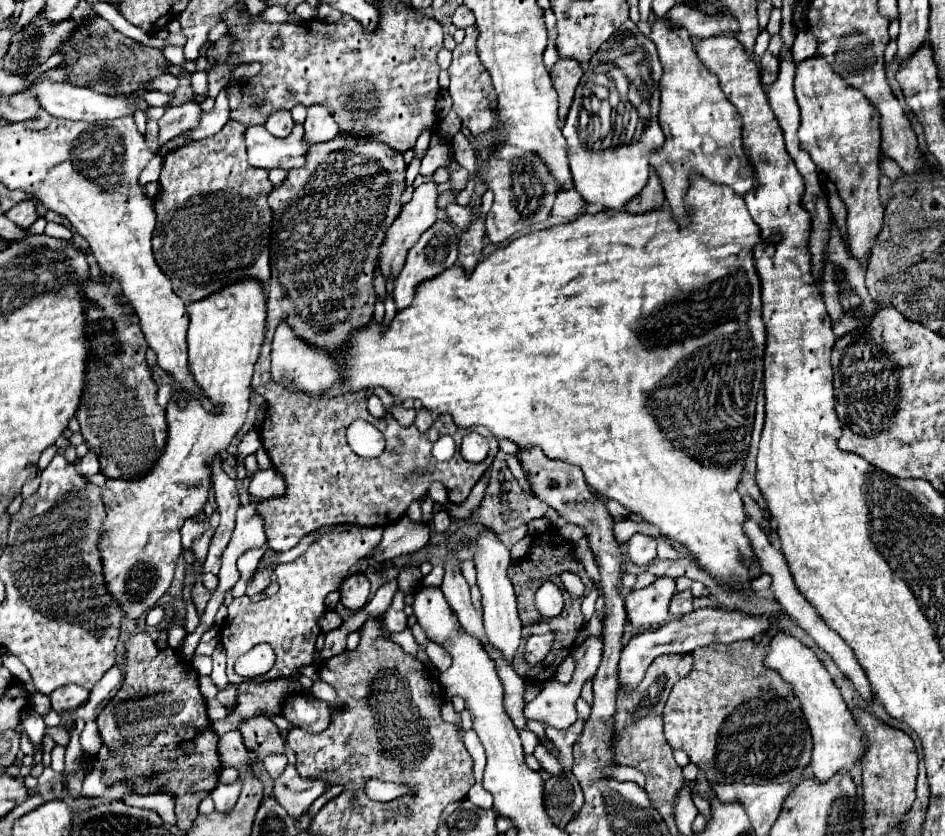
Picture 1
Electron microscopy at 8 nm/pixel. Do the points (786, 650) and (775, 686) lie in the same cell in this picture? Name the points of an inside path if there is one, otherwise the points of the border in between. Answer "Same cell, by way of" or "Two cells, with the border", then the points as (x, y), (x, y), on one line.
Two cells, with the border (767, 640), (770, 652), (767, 654), (764, 663), (769, 668), (779, 672), (785, 682), (792, 684), (795, 696), (801, 703), (804, 717), (810, 729)

